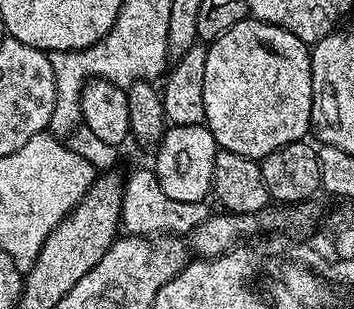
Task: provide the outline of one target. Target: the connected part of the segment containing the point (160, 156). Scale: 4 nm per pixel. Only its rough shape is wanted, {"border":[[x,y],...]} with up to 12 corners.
{"border":[[172,125],[156,182],[178,203],[213,192],[218,146],[203,125]]}

